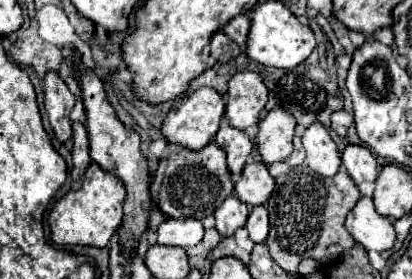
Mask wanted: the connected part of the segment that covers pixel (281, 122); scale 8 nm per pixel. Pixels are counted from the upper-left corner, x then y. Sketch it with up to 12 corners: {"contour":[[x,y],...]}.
{"contour":[[270,110],[258,124],[256,146],[272,166],[292,152],[296,120]]}

